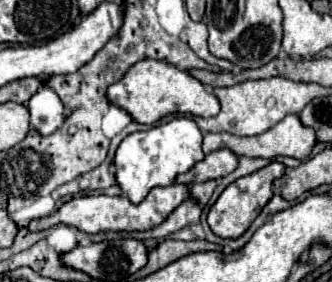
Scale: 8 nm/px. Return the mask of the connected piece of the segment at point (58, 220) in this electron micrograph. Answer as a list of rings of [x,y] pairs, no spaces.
[[[170,184],[164,188],[152,188],[150,194],[144,198],[144,202],[140,204],[132,204],[126,196],[80,196],[80,198],[72,198],[70,202],[62,204],[54,214],[46,216],[46,218],[38,218],[30,222],[30,230],[38,232],[38,230],[46,230],[58,224],[66,224],[66,226],[74,226],[86,234],[98,234],[98,232],[120,232],[120,230],[152,230],[154,226],[158,226],[160,222],[164,222],[164,218],[168,218],[168,214],[172,214],[172,210],[176,210],[176,206],[180,206],[180,202],[188,200],[188,186],[184,184]]]

